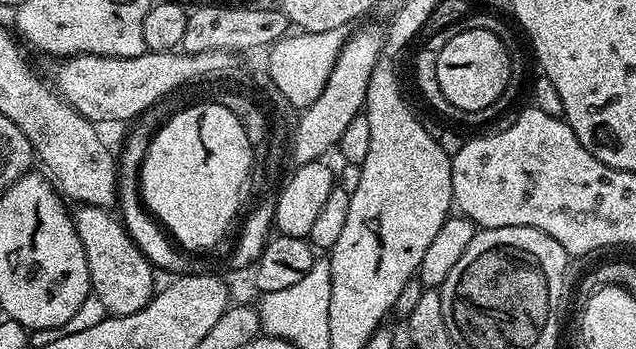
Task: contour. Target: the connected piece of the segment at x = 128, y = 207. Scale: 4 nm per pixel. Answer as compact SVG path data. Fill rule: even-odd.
M161 100L156 105L151 105L139 118L134 122L131 134L127 137L127 146L123 149L123 157L118 158L117 168L119 171L119 195L117 198L117 209L120 209L121 220L127 234L139 250L147 256L156 270L175 269L182 263L184 254L173 244L172 238L161 228L154 216L145 208L141 200L141 166L143 156L147 154L147 147L152 137L155 136L160 124L167 120L169 116L168 102Z

